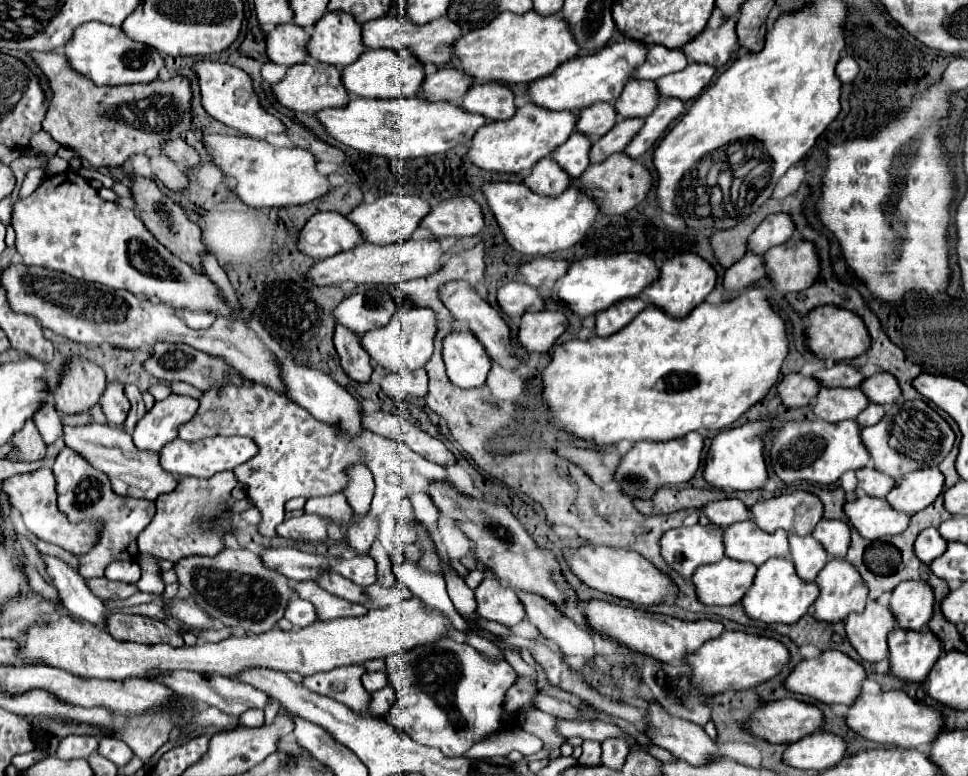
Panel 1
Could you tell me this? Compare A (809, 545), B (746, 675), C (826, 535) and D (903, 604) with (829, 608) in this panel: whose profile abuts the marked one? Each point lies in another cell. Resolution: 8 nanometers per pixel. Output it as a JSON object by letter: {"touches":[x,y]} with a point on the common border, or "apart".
{"A":{"touches":[821,568]},"B":"apart","C":{"touches":[837,557]},"D":"apart"}

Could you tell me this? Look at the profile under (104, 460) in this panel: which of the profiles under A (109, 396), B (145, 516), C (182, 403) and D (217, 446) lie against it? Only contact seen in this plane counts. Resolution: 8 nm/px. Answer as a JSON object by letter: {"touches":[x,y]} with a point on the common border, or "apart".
{"A":{"touches":[113,426]},"B":{"touches":[107,475]},"C":{"touches":[141,448]},"D":{"touches":[164,468]}}

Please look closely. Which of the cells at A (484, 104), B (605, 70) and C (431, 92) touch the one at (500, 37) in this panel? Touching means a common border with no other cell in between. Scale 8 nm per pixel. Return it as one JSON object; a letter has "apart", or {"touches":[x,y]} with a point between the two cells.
{"A":{"touches":[492,82]},"B":{"touches":[554,70]},"C":{"touches":[463,71]}}

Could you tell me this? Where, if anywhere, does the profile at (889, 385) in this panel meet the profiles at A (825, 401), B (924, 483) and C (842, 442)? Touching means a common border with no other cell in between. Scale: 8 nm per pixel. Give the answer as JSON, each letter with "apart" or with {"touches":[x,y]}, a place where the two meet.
{"A":{"touches":[865,393]},"B":"apart","C":"apart"}

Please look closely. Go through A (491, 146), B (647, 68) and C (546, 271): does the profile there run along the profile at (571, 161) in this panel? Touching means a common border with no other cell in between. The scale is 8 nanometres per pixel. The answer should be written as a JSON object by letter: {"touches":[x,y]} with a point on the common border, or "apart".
{"A":{"touches":[562,143]},"B":"apart","C":"apart"}

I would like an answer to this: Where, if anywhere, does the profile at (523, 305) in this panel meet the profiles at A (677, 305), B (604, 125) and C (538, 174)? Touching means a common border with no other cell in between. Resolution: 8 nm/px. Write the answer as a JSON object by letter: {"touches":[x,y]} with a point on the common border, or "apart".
{"A":"apart","B":"apart","C":"apart"}

